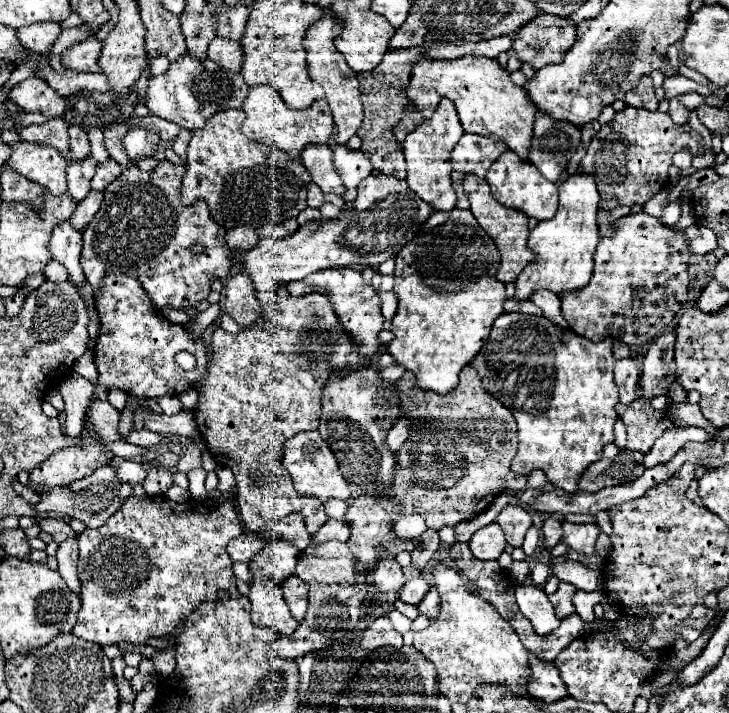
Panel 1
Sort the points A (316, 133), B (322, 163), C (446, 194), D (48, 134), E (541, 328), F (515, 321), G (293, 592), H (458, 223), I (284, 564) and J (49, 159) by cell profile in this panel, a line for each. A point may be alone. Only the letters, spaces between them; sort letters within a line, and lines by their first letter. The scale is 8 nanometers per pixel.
A
B
C
D
E F
G
H
I
J

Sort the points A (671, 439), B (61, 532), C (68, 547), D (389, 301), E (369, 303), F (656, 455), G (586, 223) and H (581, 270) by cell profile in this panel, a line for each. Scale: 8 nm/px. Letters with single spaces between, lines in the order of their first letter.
A F
B
C
D
E
G H

